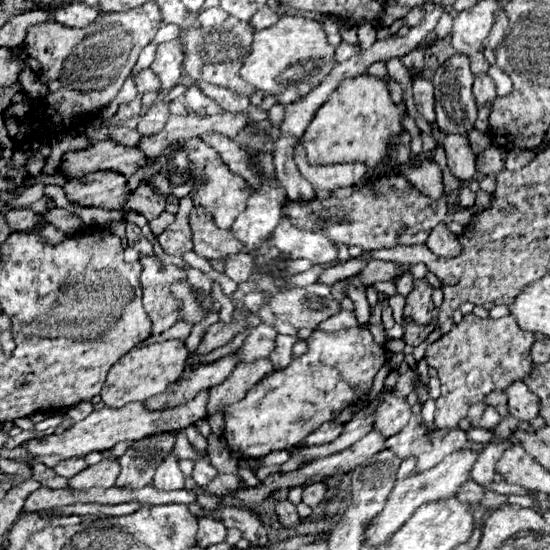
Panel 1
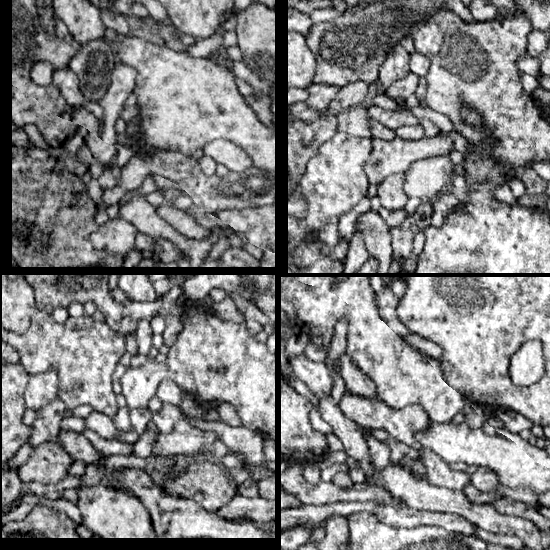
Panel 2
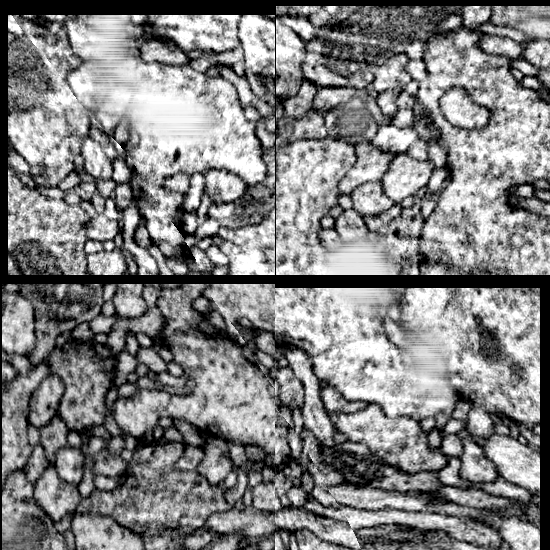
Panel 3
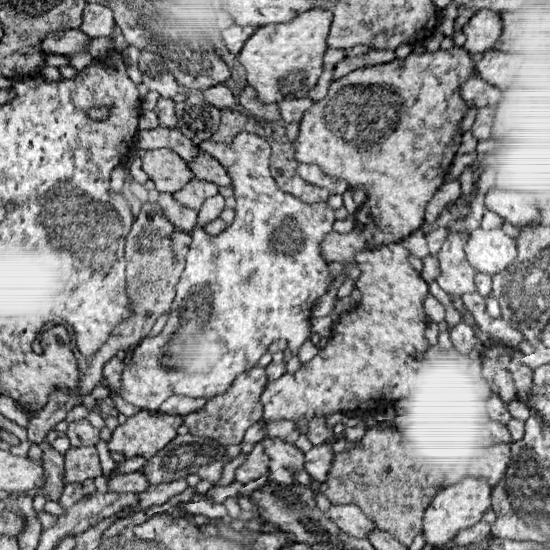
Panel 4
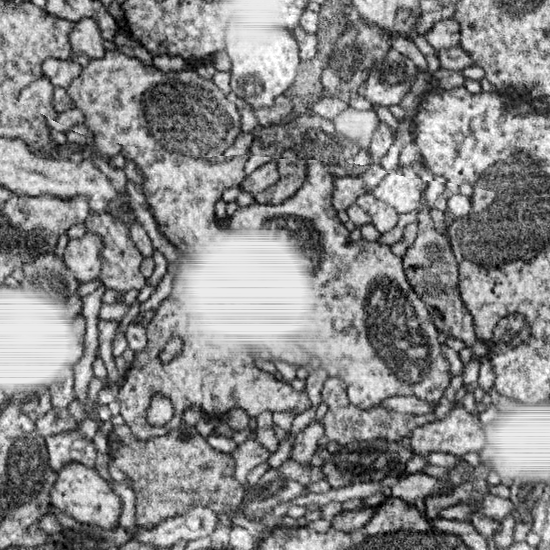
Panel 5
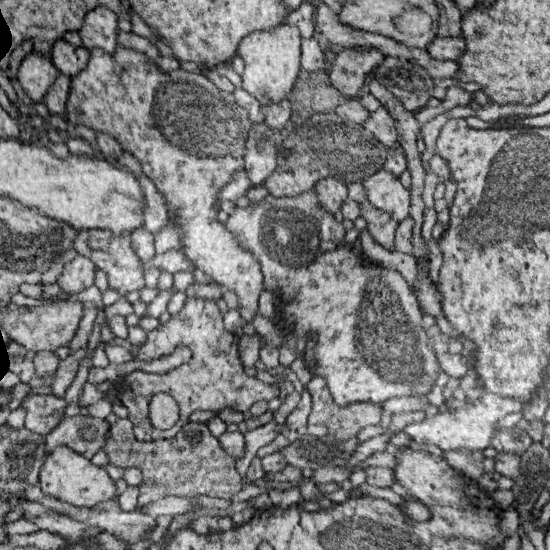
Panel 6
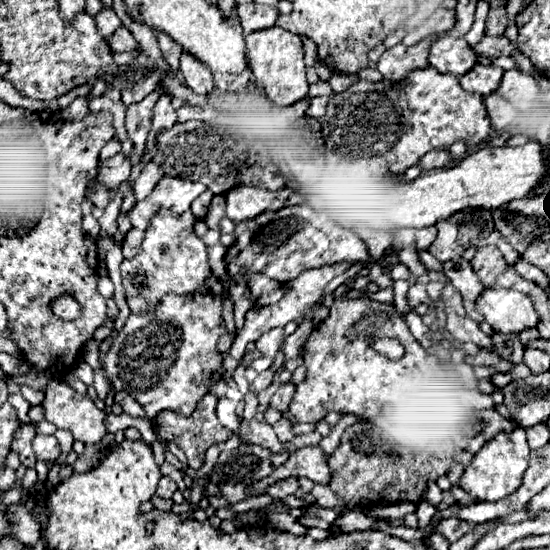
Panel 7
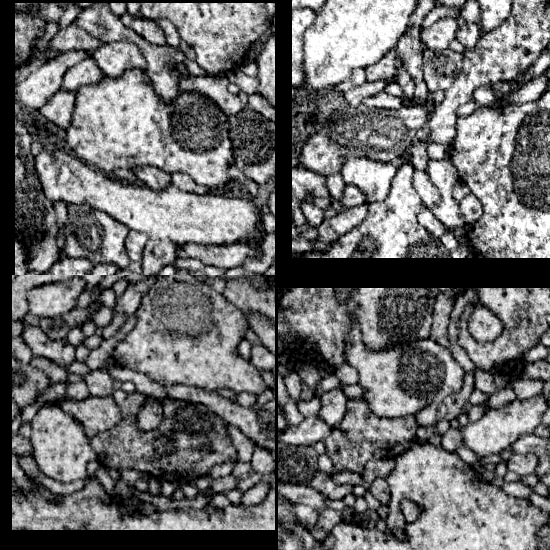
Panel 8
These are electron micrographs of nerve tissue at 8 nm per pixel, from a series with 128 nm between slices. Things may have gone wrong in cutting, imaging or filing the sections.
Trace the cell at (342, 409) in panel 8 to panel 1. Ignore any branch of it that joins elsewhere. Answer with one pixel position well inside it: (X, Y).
(286, 513)

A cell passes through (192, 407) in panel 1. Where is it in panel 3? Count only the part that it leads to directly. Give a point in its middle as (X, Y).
(534, 472)

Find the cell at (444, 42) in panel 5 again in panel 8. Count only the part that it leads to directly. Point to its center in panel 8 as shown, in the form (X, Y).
(438, 37)

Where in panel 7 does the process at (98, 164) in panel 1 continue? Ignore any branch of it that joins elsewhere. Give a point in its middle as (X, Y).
(244, 203)

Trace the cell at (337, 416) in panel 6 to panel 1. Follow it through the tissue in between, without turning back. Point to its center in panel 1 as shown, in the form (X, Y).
(260, 343)

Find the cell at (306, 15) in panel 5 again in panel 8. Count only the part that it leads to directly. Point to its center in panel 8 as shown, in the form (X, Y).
(313, 0)

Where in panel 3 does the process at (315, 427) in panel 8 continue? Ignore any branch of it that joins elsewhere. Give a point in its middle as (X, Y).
(217, 466)

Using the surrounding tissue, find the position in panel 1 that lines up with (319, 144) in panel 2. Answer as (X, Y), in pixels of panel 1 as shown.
(234, 154)

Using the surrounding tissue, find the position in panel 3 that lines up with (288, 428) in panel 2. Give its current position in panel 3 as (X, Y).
(273, 441)

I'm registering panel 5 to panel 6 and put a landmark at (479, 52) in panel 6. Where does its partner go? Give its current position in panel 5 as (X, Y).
(462, 36)

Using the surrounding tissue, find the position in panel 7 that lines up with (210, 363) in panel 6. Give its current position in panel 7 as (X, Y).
(338, 354)

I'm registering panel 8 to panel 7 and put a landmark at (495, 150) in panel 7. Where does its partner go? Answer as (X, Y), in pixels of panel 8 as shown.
(69, 154)

